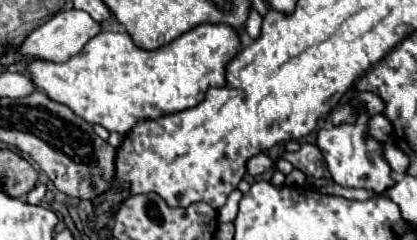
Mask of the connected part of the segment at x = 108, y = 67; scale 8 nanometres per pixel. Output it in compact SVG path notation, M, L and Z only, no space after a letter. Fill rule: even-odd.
M224 23L198 25L156 51L146 51L136 47L128 33L102 31L94 39L90 39L78 55L70 57L68 61L54 63L44 59L32 59L26 69L34 85L42 89L52 101L68 105L78 117L82 117L92 125L98 123L108 131L126 135L138 119L154 119L160 115L190 109L204 99L210 87L222 87L226 83L224 65L238 53L238 45L240 45L238 33Z

